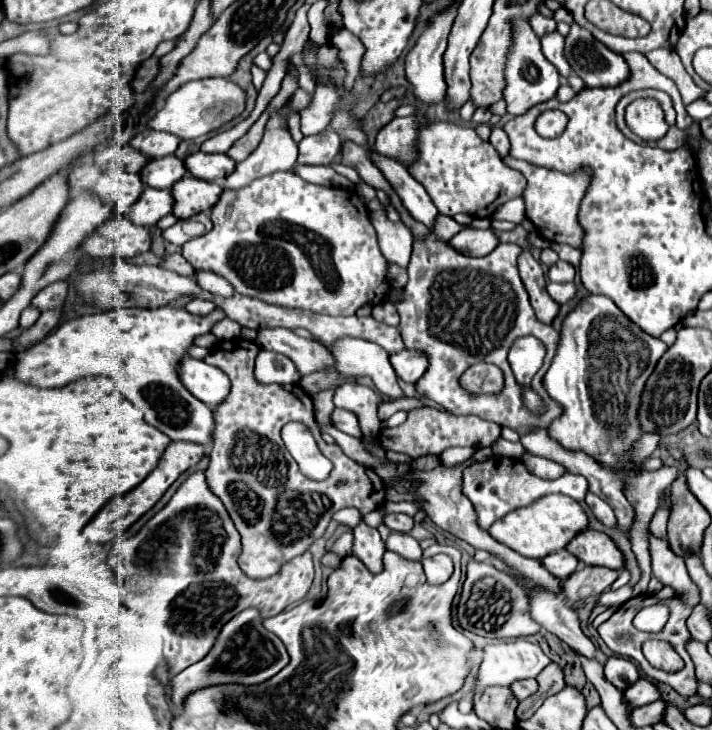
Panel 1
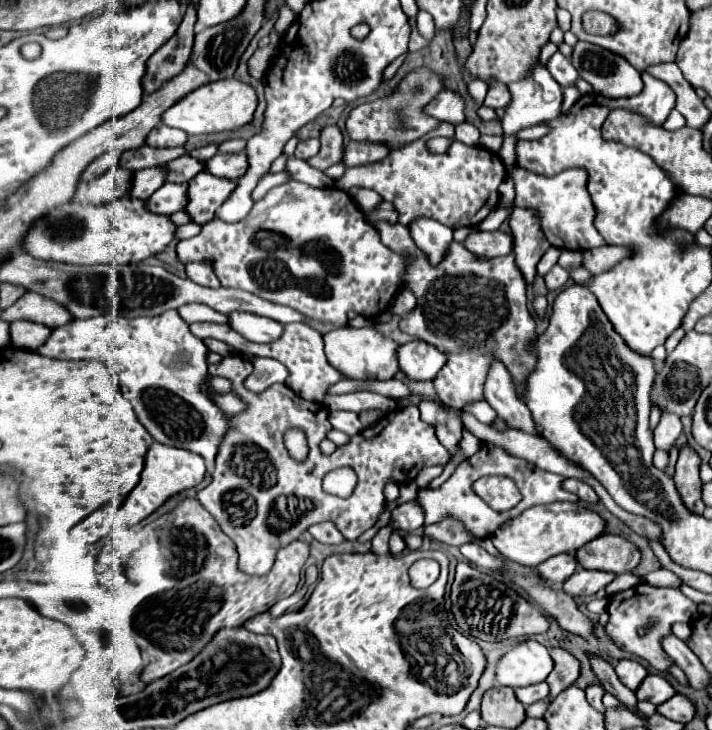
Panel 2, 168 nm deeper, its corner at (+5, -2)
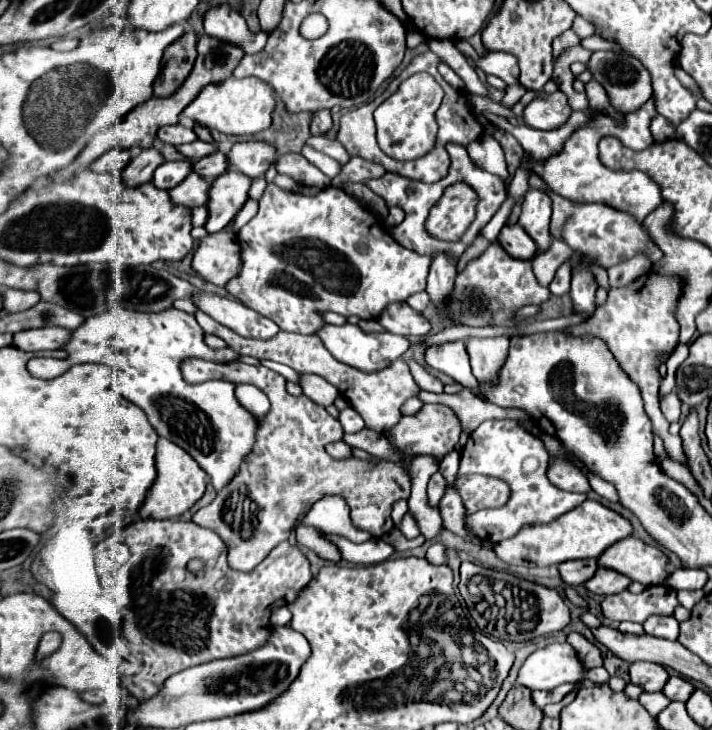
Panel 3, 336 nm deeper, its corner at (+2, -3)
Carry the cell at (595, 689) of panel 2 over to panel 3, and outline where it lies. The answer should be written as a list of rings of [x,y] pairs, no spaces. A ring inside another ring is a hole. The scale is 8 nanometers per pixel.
[[[552,643],[544,649],[538,649],[534,651],[526,663],[522,665],[520,669],[520,675],[518,675],[518,685],[524,685],[528,689],[544,689],[544,691],[550,691],[562,683],[576,683],[576,681],[592,681],[592,683],[606,683],[608,681],[608,671],[604,667],[594,667],[594,669],[586,669],[582,665],[582,661],[576,657],[574,653],[574,647],[570,643]]]

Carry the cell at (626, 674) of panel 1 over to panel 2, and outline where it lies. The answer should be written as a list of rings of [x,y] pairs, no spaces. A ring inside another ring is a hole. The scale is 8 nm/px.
[[[619,660],[615,664],[615,672],[617,672],[619,680],[631,690],[635,690],[641,684],[641,680],[647,676],[647,670],[635,660]]]

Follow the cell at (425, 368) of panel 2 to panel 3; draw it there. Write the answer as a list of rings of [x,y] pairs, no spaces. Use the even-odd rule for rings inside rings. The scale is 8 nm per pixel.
[[[450,341],[450,343],[428,347],[426,363],[430,367],[450,375],[454,381],[458,381],[466,387],[472,387],[472,391],[478,395],[478,381],[474,381],[474,375],[470,371],[464,341]]]

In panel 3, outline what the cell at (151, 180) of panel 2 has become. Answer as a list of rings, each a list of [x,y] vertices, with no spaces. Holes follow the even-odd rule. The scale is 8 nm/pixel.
[[[180,159],[180,161],[166,161],[154,171],[154,185],[160,189],[172,189],[174,185],[182,183],[192,173],[194,161]]]

